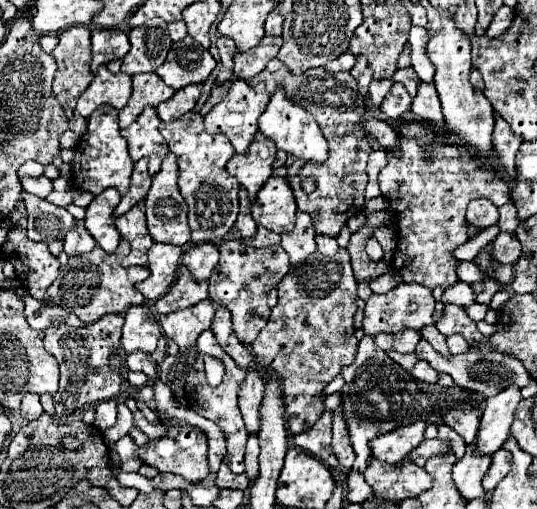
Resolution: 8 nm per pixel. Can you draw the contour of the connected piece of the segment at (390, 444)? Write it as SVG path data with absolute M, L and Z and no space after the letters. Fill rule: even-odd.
M416 421L412 425L398 427L390 433L384 433L372 439L372 443L368 443L372 457L380 459L382 463L390 463L390 465L402 461L412 449L420 445L420 441L424 439L424 429L426 429L426 423Z

